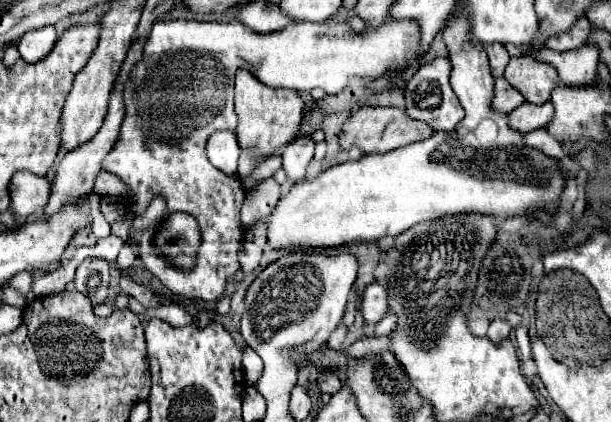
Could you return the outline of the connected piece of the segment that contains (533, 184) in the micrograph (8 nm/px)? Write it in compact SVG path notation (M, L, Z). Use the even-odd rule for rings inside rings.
M451 17L447 23L445 23L445 31L443 31L443 39L447 43L447 49L449 49L449 61L453 65L451 69L451 87L455 91L455 95L459 97L463 109L465 109L465 119L459 123L459 127L455 127L453 131L435 131L429 139L425 141L417 141L417 143L411 143L403 149L395 149L395 151L389 151L387 155L365 155L363 159L359 161L345 161L345 163L339 163L335 167L329 167L325 169L319 177L315 177L313 181L299 181L295 183L277 203L277 207L273 209L273 213L265 219L267 223L267 239L271 241L271 247L279 249L279 247L289 247L289 249L311 249L311 247L337 247L337 245L347 245L347 243L353 243L353 241L375 241L375 239L383 239L387 235L399 235L419 223L427 223L427 221L435 221L443 215L457 215L457 213L477 213L477 215L491 215L491 217L497 217L497 219L515 219L515 217L525 217L527 221L535 221L537 219L537 213L543 211L547 213L549 217L555 217L557 215L557 209L559 209L559 201L561 201L561 193L565 189L565 173L561 171L559 167L559 161L555 157L547 157L543 151L535 149L535 147L529 147L525 145L523 141L523 133L509 127L509 115L507 113L501 113L501 111L495 111L493 105L491 105L491 99L493 99L493 87L495 87L495 77L491 75L491 67L489 67L489 59L487 59L487 53L483 49L481 43L477 45L471 45L467 41L467 21L465 17Z

